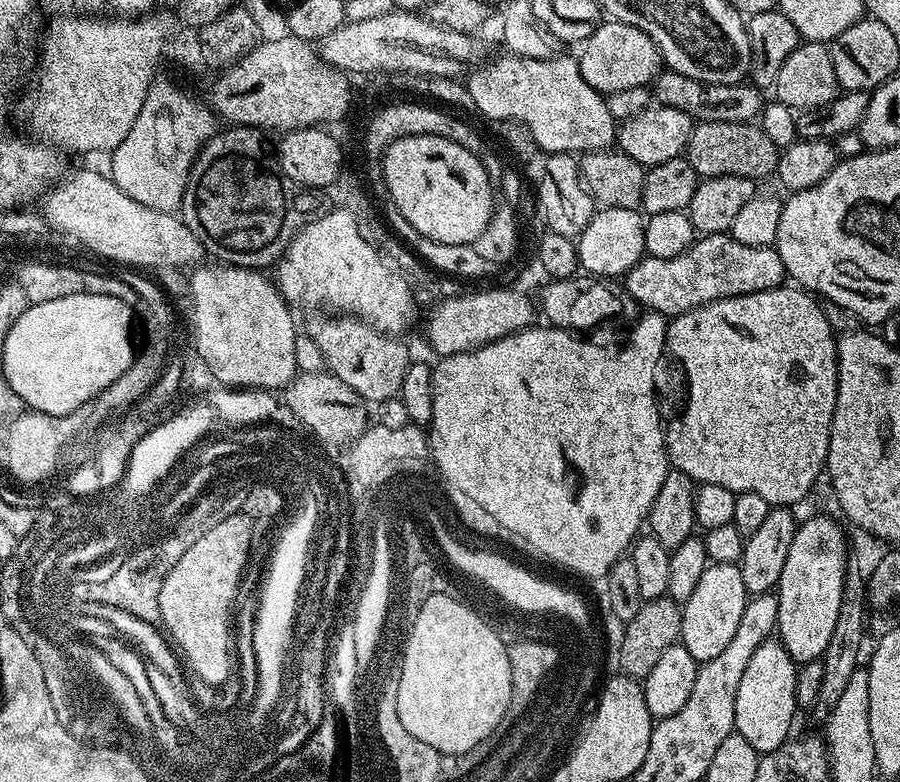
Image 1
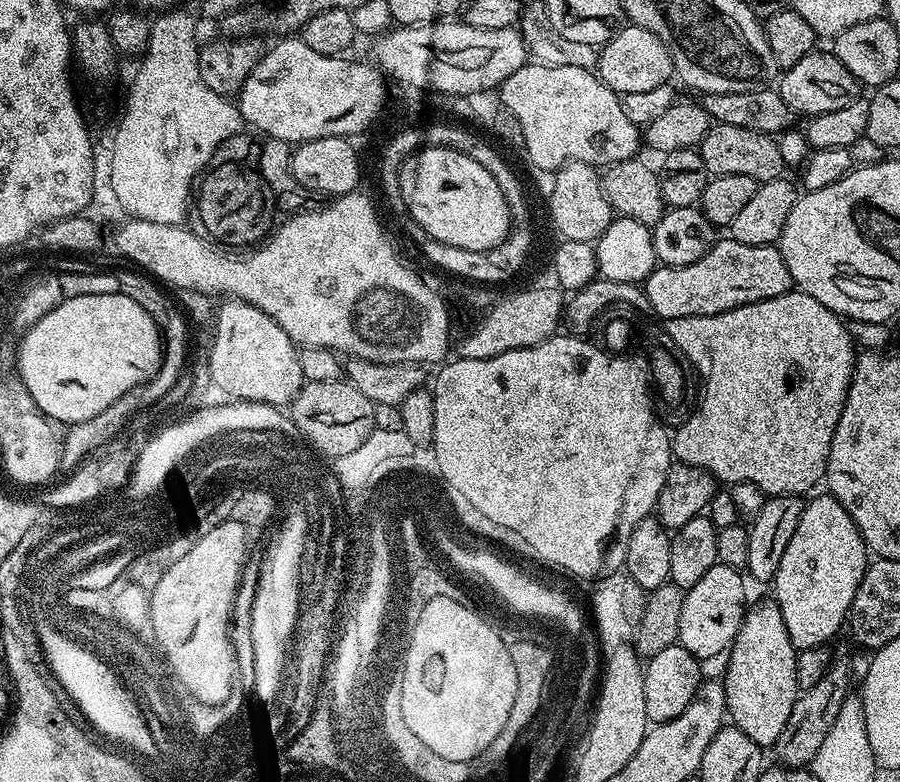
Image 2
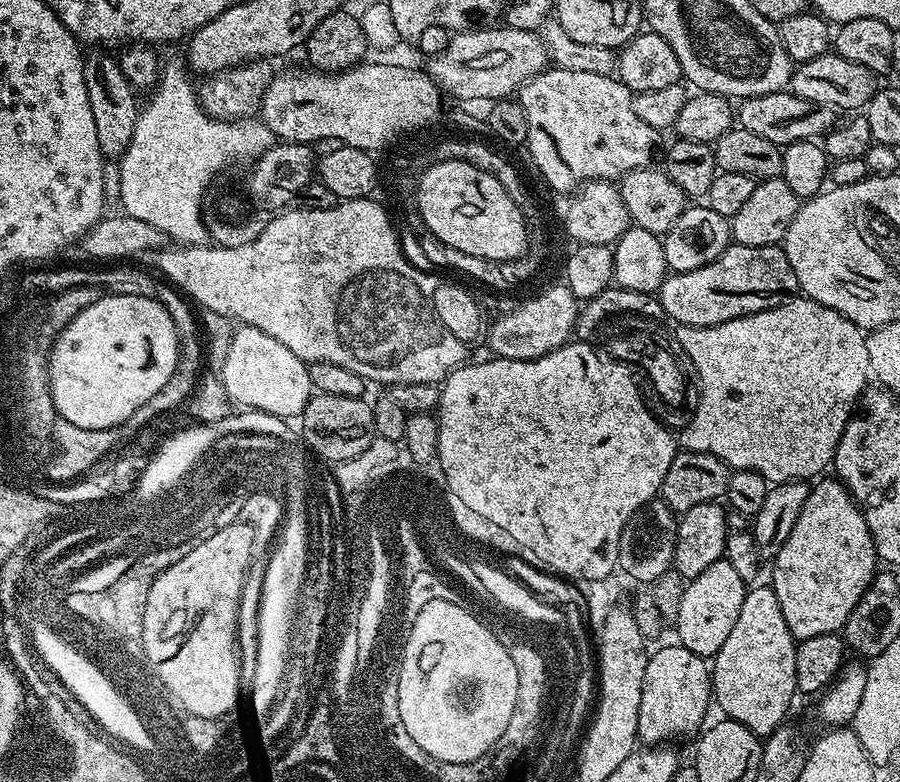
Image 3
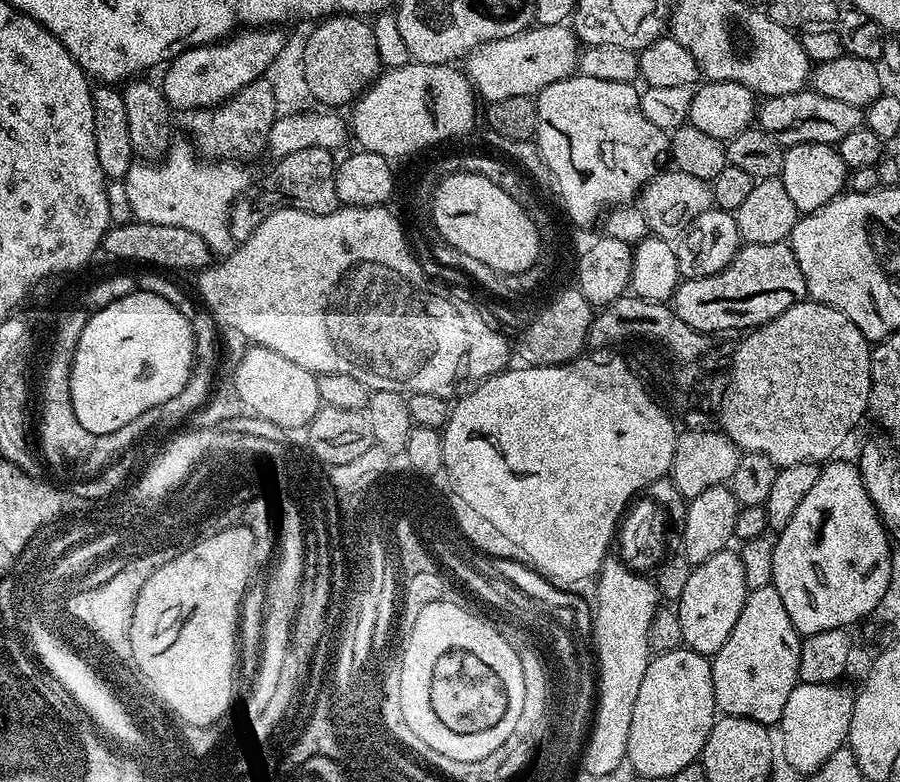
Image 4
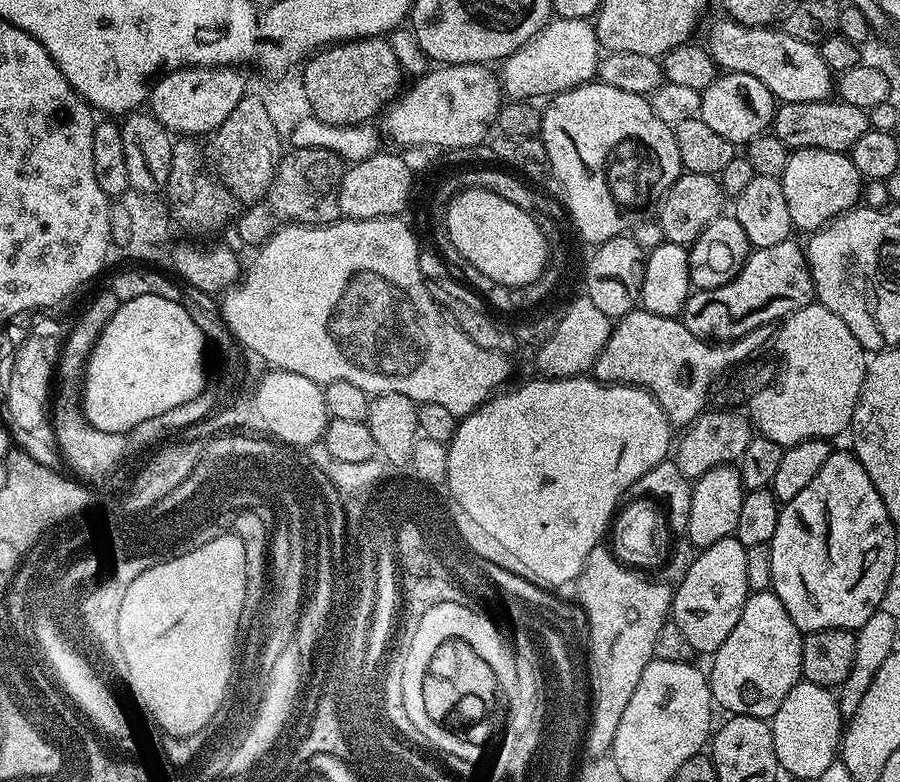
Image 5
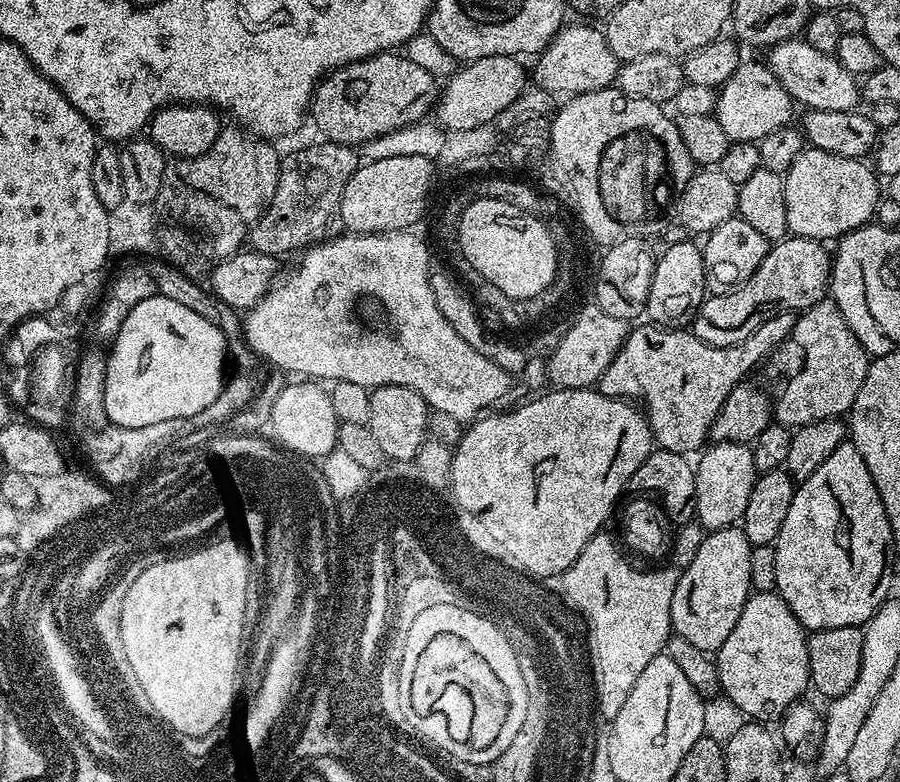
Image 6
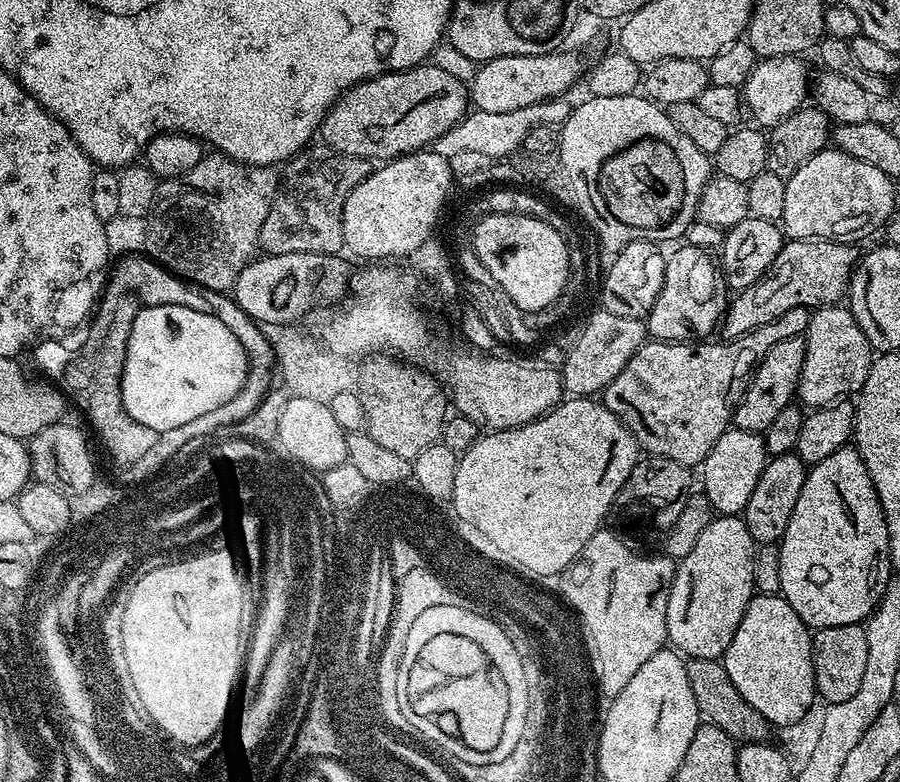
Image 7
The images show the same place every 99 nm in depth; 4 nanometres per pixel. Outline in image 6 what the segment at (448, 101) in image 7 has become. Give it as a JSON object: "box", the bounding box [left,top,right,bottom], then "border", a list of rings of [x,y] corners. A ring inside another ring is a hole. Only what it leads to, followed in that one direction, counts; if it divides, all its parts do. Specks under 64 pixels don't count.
{"box":[310,50,437,146],"border":[[[393,50],[333,68],[312,94],[310,120],[312,116],[325,141],[363,146],[376,136],[423,121],[437,103],[437,77],[410,62],[408,55]]]}

